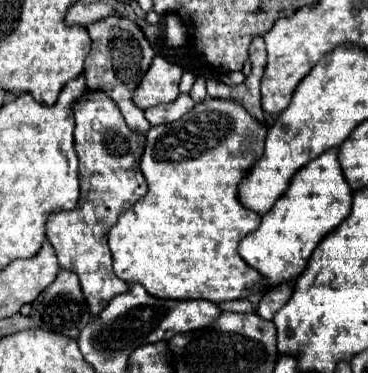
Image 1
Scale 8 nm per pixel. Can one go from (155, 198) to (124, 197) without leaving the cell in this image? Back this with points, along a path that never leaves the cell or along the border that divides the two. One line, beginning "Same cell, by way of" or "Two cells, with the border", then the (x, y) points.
Two cells, with the border (116, 224), (119, 216), (127, 212), (129, 208), (132, 208), (133, 204), (138, 202), (147, 193), (147, 181), (145, 180), (145, 175), (140, 170)

